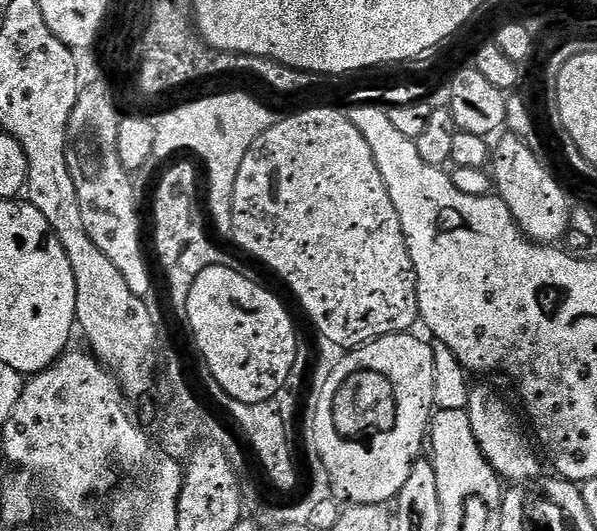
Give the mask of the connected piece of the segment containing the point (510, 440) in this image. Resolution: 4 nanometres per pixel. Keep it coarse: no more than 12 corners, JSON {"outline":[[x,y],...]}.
{"outline":[[475,386],[468,410],[476,445],[514,485],[537,477],[509,405]]}

